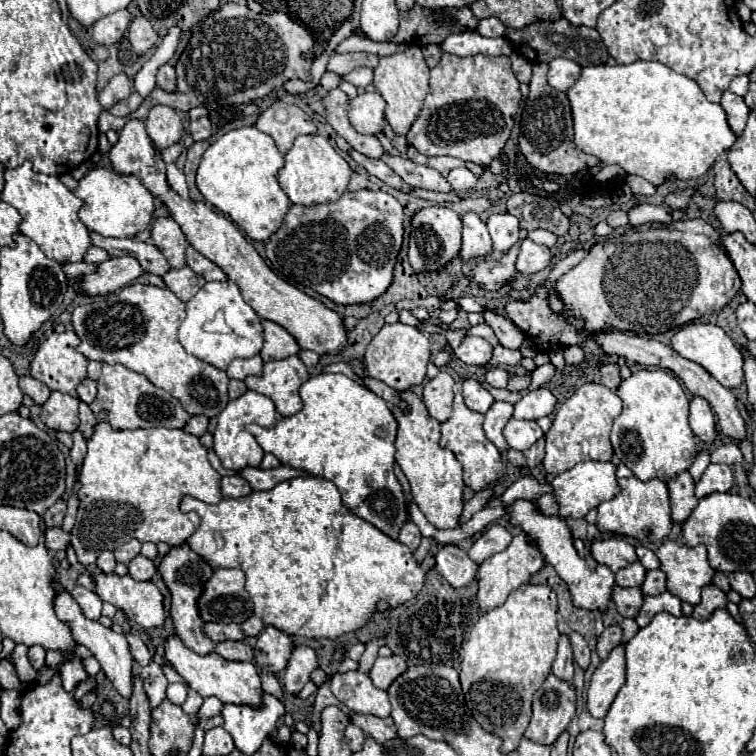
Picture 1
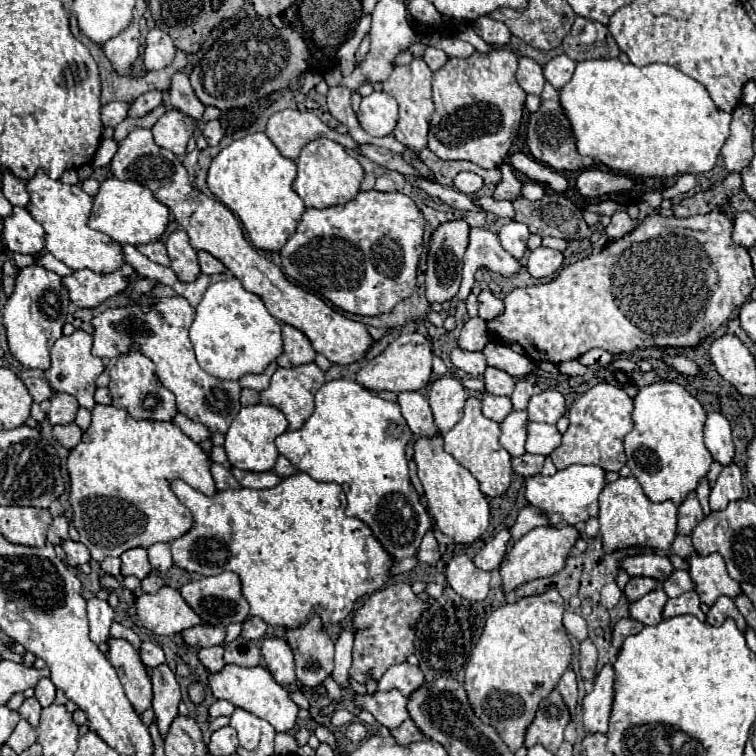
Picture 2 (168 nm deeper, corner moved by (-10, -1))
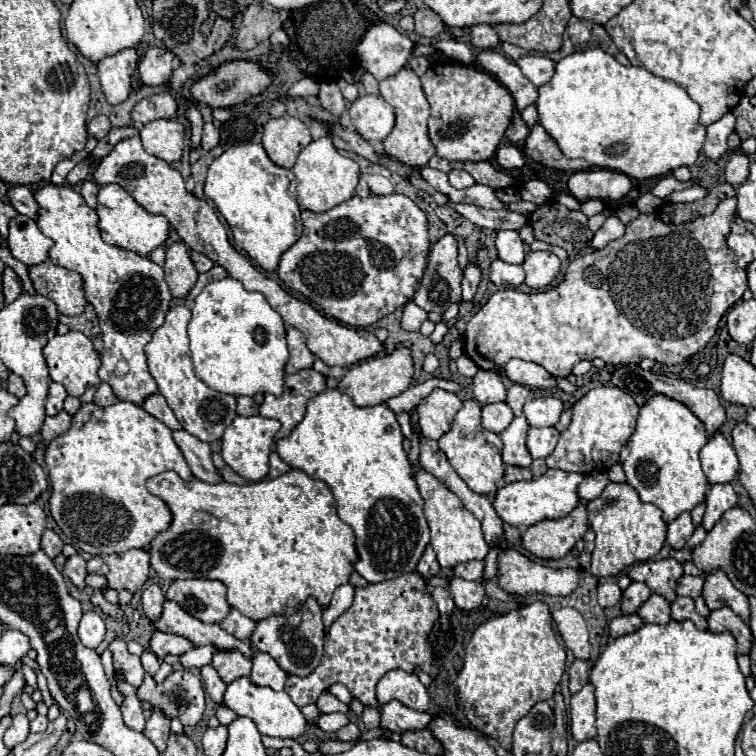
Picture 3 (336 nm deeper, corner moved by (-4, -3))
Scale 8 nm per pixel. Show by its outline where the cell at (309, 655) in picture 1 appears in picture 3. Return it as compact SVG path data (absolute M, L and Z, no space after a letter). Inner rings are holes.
M313 596L293 614L289 616L267 616L265 620L255 622L255 630L251 634L251 644L269 654L287 674L297 674L297 676L307 676L311 674L317 664L321 662L323 656L323 620L321 620L321 606Z

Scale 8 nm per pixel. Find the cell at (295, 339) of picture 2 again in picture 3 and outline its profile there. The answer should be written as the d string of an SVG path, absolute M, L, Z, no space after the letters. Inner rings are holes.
M287 326L287 344L289 344L289 362L285 366L287 374L295 374L303 368L311 368L315 362L315 356L309 352L309 348L305 346L305 336L293 328Z

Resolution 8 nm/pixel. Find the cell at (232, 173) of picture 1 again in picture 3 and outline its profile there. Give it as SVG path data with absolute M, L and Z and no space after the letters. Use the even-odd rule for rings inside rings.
M239 144L213 160L205 180L205 196L211 198L227 220L233 242L263 270L273 272L281 254L297 242L297 218L301 214L295 192L295 174L273 164L261 144Z

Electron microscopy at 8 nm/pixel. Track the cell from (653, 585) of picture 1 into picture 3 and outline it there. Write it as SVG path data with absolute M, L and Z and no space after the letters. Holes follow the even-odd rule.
M681 576L677 582L677 596L689 596L689 598L699 598L703 592L703 582L705 576Z

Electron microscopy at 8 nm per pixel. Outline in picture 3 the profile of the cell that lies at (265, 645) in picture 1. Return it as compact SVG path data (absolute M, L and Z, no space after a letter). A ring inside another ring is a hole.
M257 652L253 656L253 672L251 672L249 680L255 686L269 686L273 690L283 690L287 672L269 654Z

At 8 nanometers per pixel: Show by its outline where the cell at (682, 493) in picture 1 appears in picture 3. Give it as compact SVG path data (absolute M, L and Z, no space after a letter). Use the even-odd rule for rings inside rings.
M689 512L681 514L681 516L679 516L677 520L673 520L673 522L669 524L669 528L667 528L667 544L669 544L671 548L675 548L675 550L685 548L685 544L687 544L687 540L691 538L693 530L695 530L695 526L693 526L693 522L691 522L691 514L689 514Z

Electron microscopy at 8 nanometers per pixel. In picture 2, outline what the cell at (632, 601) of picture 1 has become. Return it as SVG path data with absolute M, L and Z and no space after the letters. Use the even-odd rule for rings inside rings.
M657 586L655 590L651 590L649 594L645 594L643 598L631 602L629 606L629 612L631 612L631 618L635 618L637 622L641 624L659 624L663 618L661 618L661 610L667 602L667 594L661 590L661 586Z

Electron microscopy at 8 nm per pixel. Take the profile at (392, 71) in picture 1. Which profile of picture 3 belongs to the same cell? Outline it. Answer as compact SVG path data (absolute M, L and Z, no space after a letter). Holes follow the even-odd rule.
M405 66L395 76L379 82L379 90L381 90L381 96L395 108L395 116L397 116L393 132L383 140L385 154L397 158L401 164L411 166L411 168L413 166L427 166L431 156L435 156L435 146L431 144L431 140L427 136L429 102L427 102L427 98L423 94L419 76L409 66Z

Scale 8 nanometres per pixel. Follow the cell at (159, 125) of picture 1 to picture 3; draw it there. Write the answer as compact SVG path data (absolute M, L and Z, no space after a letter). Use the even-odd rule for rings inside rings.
M153 120L139 132L143 148L169 164L181 158L185 148L185 128L177 120Z

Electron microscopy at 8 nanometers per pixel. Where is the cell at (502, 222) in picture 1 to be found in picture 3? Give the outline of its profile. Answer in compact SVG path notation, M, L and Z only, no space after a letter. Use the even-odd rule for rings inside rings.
M501 230L497 234L497 250L499 258L509 264L523 264L525 258L525 248L515 230Z

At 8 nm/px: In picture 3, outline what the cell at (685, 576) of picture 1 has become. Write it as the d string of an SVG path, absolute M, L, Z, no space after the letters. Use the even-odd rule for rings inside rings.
M715 570L705 576L705 588L703 598L709 610L717 610L721 606L729 606L737 616L743 618L743 622L749 622L749 600L743 592L739 592L731 580L725 576L723 570Z

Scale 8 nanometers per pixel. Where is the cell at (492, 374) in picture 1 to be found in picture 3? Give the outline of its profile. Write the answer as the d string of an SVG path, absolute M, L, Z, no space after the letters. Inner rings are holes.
M479 370L477 376L473 378L473 394L475 400L483 406L493 402L503 402L507 398L507 388L499 374L489 370Z

